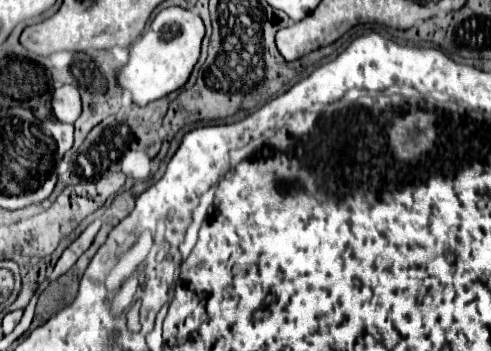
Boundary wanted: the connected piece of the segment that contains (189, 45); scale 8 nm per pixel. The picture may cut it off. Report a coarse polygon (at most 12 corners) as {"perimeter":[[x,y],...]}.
{"perimeter":[[170,6],[130,48],[118,84],[146,106],[182,88],[202,18]]}

